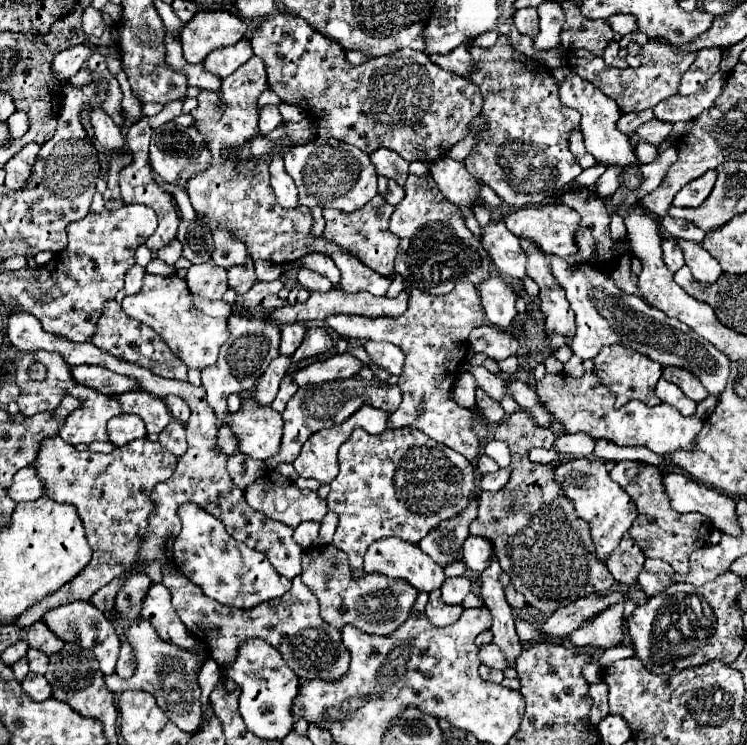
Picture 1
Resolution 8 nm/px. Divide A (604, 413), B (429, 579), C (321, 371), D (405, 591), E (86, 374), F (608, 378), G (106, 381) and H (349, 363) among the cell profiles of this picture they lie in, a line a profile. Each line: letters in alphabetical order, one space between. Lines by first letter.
A
B
C H
D
E G
F

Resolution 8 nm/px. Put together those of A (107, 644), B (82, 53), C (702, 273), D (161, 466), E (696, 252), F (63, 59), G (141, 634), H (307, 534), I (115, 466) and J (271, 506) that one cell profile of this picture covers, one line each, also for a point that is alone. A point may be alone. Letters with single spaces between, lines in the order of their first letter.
A
B F
C E
D I
G
H
J

